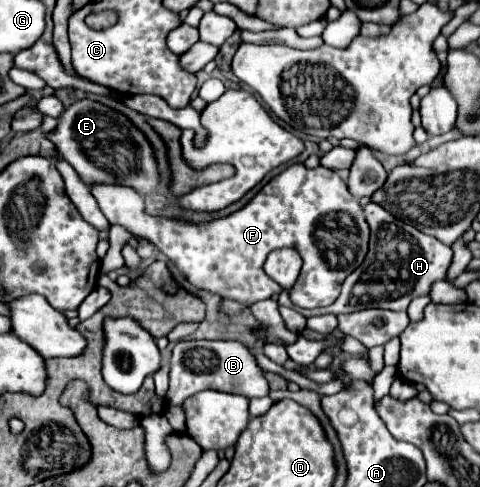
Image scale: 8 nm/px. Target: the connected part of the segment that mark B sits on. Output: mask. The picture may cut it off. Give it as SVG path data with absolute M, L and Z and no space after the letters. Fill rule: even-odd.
M180 340L170 358L170 388L192 388L202 392L206 388L242 394L246 398L268 396L270 388L248 346L234 340Z

